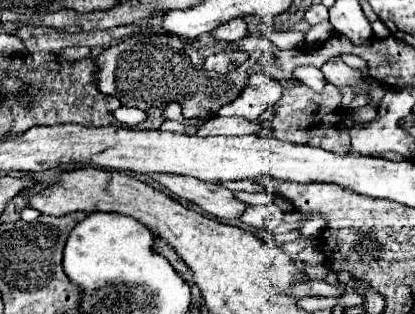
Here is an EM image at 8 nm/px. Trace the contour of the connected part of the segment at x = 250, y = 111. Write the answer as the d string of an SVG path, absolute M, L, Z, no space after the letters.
M251 74L249 86L241 92L237 102L223 106L219 116L241 116L249 122L261 122L261 114L281 98L281 86L267 74Z

